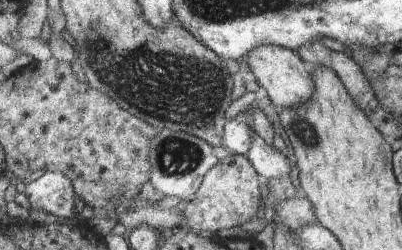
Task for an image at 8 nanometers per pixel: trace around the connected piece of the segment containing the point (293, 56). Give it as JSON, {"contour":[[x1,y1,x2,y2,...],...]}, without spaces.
{"contour":[[259,45,247,53,247,59,251,77,258,80,259,85,266,90,267,96,278,110,303,105,313,97,315,82,312,66,305,62,295,50,279,47,279,45]]}

